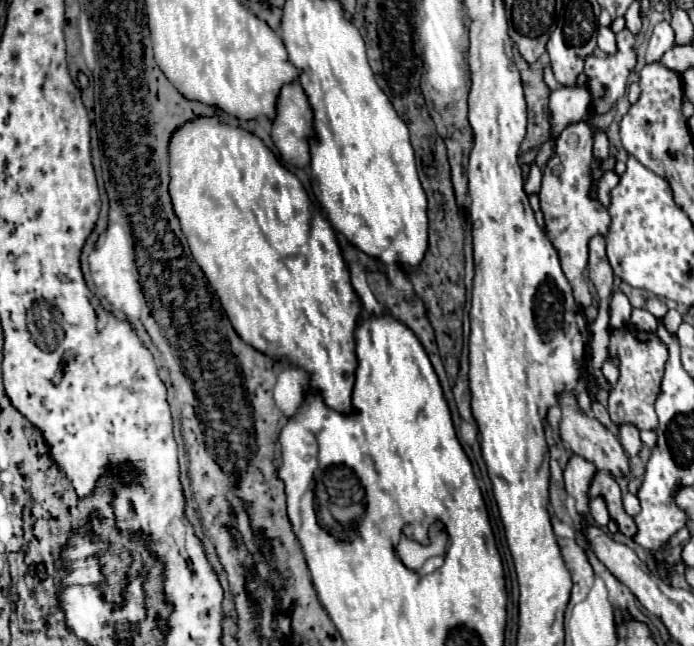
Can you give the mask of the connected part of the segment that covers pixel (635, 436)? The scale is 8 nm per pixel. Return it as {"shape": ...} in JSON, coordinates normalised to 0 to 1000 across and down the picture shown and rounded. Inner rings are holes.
{"shape":[[[898,656],[898,663],[892,663],[892,678],[895,678],[895,687],[901,693],[901,700],[912,709],[921,703],[921,697],[927,693],[927,684],[921,678],[921,666],[909,656]]]}

